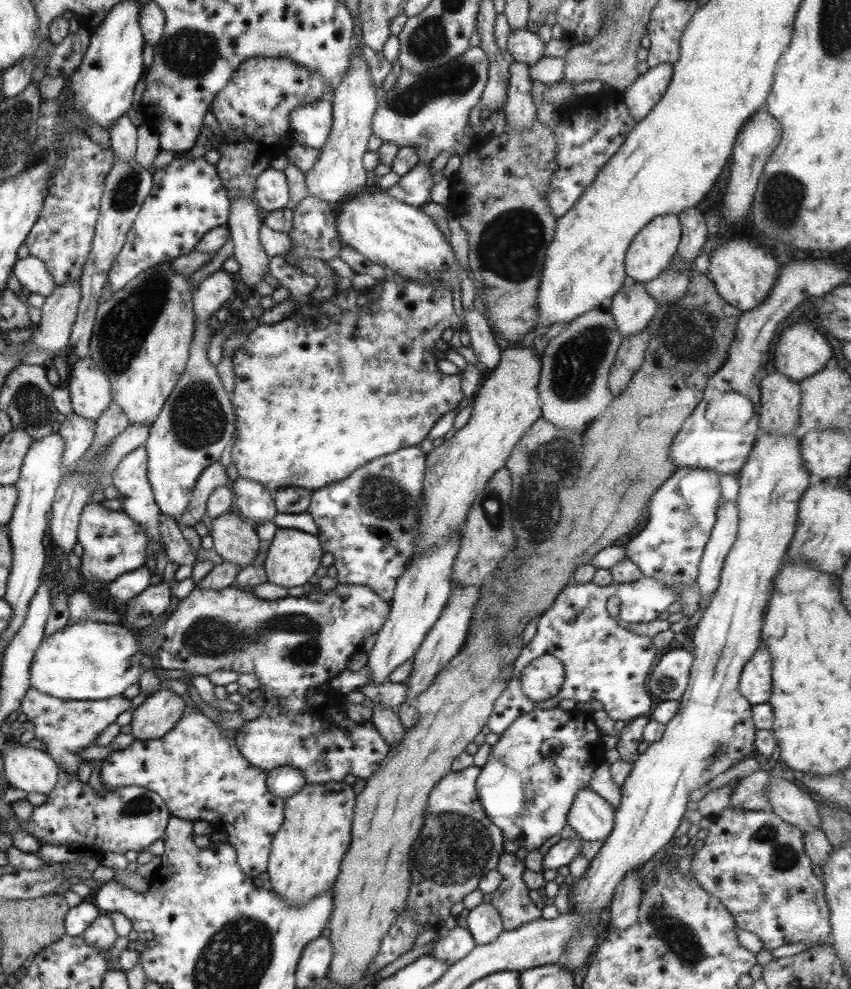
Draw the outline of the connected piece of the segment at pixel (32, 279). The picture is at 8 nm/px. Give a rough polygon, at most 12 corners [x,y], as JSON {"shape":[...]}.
{"shape":[[33,256],[15,262],[12,271],[30,293],[46,297],[53,276]]}

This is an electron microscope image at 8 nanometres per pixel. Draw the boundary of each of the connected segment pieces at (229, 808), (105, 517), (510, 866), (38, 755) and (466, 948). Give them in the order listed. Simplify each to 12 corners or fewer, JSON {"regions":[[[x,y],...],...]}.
{"regions":[[[185,705],[159,739],[101,760],[109,789],[155,792],[227,836],[257,878],[284,798]],[[80,512],[79,576],[102,587],[143,567],[148,538],[124,512]],[[503,850],[491,893],[504,930],[544,914],[527,897],[524,861]],[[11,737],[1,749],[8,786],[47,796],[59,771],[49,753]],[[454,927],[429,956],[451,966],[474,948],[466,928]]]}

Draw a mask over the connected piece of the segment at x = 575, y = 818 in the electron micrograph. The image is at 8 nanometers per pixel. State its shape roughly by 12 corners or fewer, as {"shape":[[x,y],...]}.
{"shape":[[583,788],[566,822],[582,840],[605,840],[613,828],[607,801]]}

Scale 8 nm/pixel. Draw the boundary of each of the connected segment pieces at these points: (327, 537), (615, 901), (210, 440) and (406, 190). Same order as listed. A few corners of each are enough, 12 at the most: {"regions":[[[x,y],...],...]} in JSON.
{"regions":[[[406,446],[312,492],[338,582],[390,603],[420,530]],[[638,869],[621,876],[608,904],[611,929],[637,920]],[[223,269],[192,293],[179,380],[149,427],[146,476],[177,523],[235,413],[206,348],[233,294]],[[418,162],[384,189],[389,197],[420,207],[435,184],[431,164]]]}

